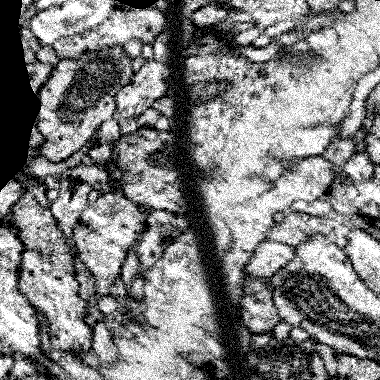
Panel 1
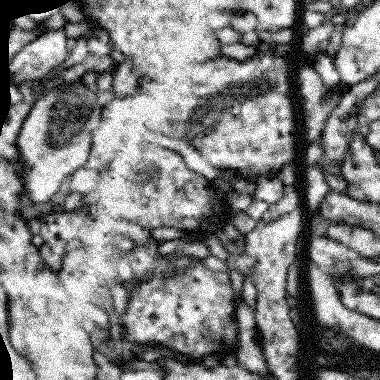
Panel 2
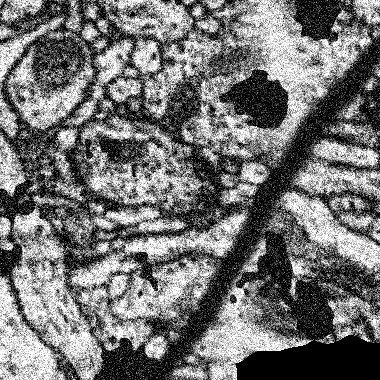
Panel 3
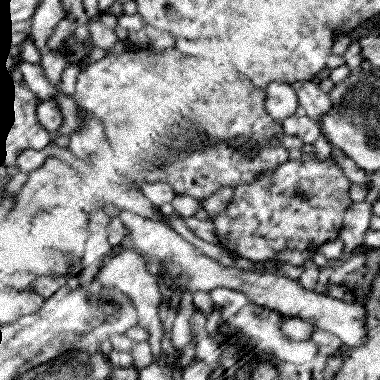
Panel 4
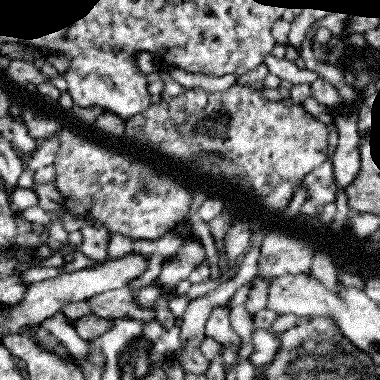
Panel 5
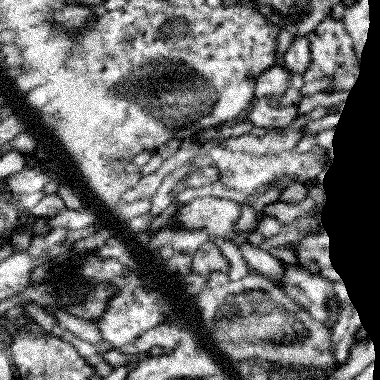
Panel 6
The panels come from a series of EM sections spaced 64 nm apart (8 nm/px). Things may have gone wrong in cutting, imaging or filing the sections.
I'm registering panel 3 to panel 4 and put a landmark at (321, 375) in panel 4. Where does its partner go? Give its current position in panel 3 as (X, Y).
(102, 333)

